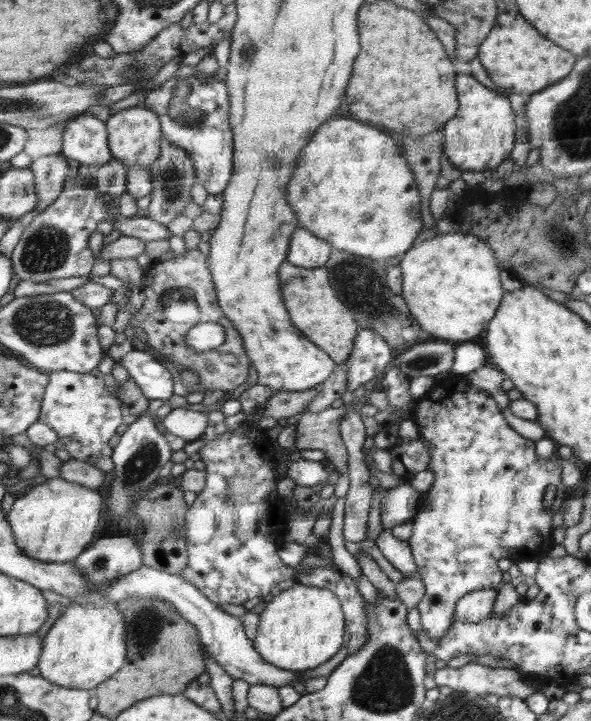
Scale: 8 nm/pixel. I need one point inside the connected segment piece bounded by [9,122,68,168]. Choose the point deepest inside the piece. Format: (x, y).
(49, 141)

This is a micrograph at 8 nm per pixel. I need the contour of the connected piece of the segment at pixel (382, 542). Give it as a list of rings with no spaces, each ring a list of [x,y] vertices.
[[[384,530],[375,539],[376,546],[380,548],[382,556],[404,576],[412,577],[417,572],[417,566],[407,542],[398,540],[391,530]]]

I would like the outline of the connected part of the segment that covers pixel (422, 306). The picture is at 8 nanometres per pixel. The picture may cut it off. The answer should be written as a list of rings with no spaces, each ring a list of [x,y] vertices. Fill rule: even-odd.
[[[435,234],[431,238],[418,243],[400,257],[399,268],[403,276],[403,292],[401,297],[406,302],[411,316],[424,330],[434,338],[470,342],[470,338],[478,336],[480,330],[491,323],[490,318],[499,311],[500,300],[504,300],[504,288],[500,284],[498,259],[494,258],[490,246],[486,246],[476,235]]]

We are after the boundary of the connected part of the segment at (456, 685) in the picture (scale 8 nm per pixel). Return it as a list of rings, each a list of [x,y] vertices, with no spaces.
[[[470,662],[460,668],[450,668],[448,666],[434,671],[434,682],[438,687],[449,686],[454,691],[462,691],[473,695],[494,694],[502,696],[516,696],[516,698],[526,698],[536,693],[530,683],[523,680],[516,669],[492,668]]]

